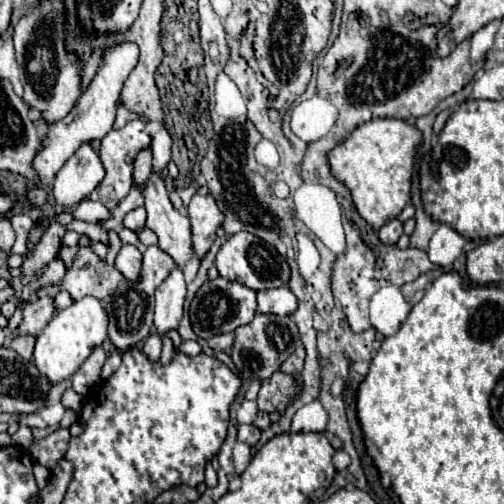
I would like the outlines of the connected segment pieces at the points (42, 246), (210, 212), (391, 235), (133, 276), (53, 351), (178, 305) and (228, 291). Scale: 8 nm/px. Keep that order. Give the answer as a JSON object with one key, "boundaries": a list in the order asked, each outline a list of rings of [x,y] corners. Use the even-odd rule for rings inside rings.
{"boundaries":[[[[50,225],[40,241],[24,255],[22,261],[22,275],[36,275],[40,269],[44,269],[52,259],[56,259],[58,249],[62,245],[62,235],[66,231],[66,225]]],[[[194,195],[188,205],[188,219],[192,225],[192,249],[196,257],[204,257],[216,239],[224,215],[212,195]]],[[[398,219],[386,223],[386,225],[382,225],[382,227],[378,229],[378,239],[380,239],[384,245],[394,245],[394,243],[400,239],[400,235],[402,235],[402,223],[400,223]]],[[[122,245],[120,253],[116,255],[116,269],[128,279],[128,281],[138,281],[140,279],[140,267],[142,267],[142,253],[136,245]]],[[[84,297],[72,303],[70,307],[58,311],[36,339],[34,347],[36,369],[40,369],[40,373],[44,373],[44,377],[48,377],[52,385],[72,377],[78,371],[78,367],[88,359],[92,349],[102,345],[102,341],[108,337],[106,327],[108,327],[108,315],[102,309],[100,301],[94,297]]],[[[172,269],[162,285],[156,287],[156,315],[154,327],[156,335],[166,335],[178,329],[182,319],[182,303],[186,297],[186,283],[180,269]]],[[[218,277],[214,281],[206,281],[194,295],[190,303],[190,321],[196,337],[210,339],[220,333],[230,333],[240,325],[246,325],[256,315],[256,291],[236,283],[228,281],[224,277]]]]}

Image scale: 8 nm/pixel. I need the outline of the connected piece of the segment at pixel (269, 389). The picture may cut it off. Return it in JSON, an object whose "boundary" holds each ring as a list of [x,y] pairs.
{"boundary":[[[276,371],[272,377],[262,381],[262,387],[258,391],[258,409],[266,413],[282,413],[290,401],[290,397],[296,393],[296,381],[292,375],[286,375],[282,371]]]}

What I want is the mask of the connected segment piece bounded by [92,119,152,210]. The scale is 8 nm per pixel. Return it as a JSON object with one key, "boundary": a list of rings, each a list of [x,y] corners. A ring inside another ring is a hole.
{"boundary":[[[140,119],[126,123],[122,129],[112,129],[100,141],[98,155],[100,155],[100,161],[102,161],[104,169],[106,169],[106,175],[97,187],[98,193],[96,191],[92,193],[94,201],[101,201],[108,210],[112,210],[112,207],[116,207],[122,197],[128,195],[130,185],[132,185],[132,161],[134,161],[134,157],[140,149],[150,147],[150,141],[152,141],[150,135],[144,131],[144,121],[140,121]],[[98,194],[100,197],[98,197]]]}

